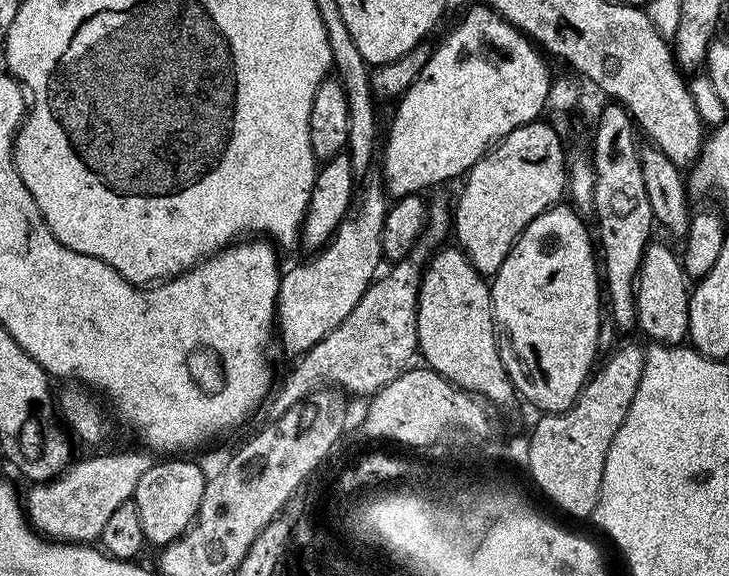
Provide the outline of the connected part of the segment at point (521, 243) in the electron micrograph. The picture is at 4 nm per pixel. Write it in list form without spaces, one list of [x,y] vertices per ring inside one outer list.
[[[553,206],[547,208],[534,222],[525,226],[523,234],[517,236],[516,244],[512,247],[512,253],[502,262],[496,275],[491,277],[490,287],[492,289],[492,316],[496,320],[498,329],[498,343],[500,346],[500,357],[506,366],[508,376],[521,397],[524,396],[536,408],[541,408],[541,413],[564,412],[578,398],[578,394],[588,382],[588,377],[597,363],[596,347],[598,346],[598,332],[602,321],[602,276],[598,271],[598,256],[594,251],[594,240],[590,235],[590,228],[584,225],[585,217],[577,212],[575,207]]]

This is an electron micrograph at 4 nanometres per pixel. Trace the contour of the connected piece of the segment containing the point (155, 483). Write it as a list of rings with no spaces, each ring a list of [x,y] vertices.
[[[164,458],[154,462],[142,478],[138,478],[135,502],[138,516],[142,518],[142,534],[149,545],[163,546],[174,542],[180,535],[187,532],[196,519],[198,506],[202,502],[206,472],[188,458]]]

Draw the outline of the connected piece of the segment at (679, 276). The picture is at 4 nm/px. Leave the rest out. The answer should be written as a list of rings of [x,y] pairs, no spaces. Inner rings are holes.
[[[649,243],[636,279],[636,321],[651,343],[679,347],[688,337],[690,277],[679,255],[664,244]]]

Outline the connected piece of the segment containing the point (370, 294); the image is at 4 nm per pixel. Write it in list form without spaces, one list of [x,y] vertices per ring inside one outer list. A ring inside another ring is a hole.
[[[433,201],[429,205],[428,211],[428,223],[425,224],[424,233],[420,236],[420,239],[416,241],[415,246],[411,250],[410,256],[407,256],[405,259],[399,260],[396,263],[391,265],[391,272],[388,273],[384,278],[379,277],[372,285],[368,288],[366,294],[359,299],[357,306],[354,306],[354,310],[350,310],[350,314],[345,318],[345,320],[340,323],[340,325],[335,328],[330,334],[326,334],[326,338],[322,338],[322,342],[318,342],[309,352],[303,353],[299,357],[300,360],[292,368],[292,373],[285,378],[284,381],[279,381],[278,387],[271,393],[270,399],[267,401],[266,409],[268,408],[268,416],[275,418],[286,414],[286,410],[290,410],[290,406],[300,403],[300,401],[305,400],[305,398],[311,393],[316,392],[320,388],[327,388],[329,386],[345,393],[351,394],[353,392],[356,396],[364,396],[363,398],[371,398],[376,395],[378,390],[382,390],[390,382],[394,382],[394,378],[398,378],[406,369],[413,363],[412,355],[415,357],[417,355],[418,349],[416,347],[416,339],[418,338],[418,326],[416,325],[416,310],[417,310],[417,298],[420,293],[420,282],[423,276],[423,270],[427,265],[429,258],[431,257],[432,252],[434,252],[438,247],[441,247],[447,240],[445,240],[447,234],[449,237],[450,231],[452,228],[452,212],[451,209],[442,203]]]

